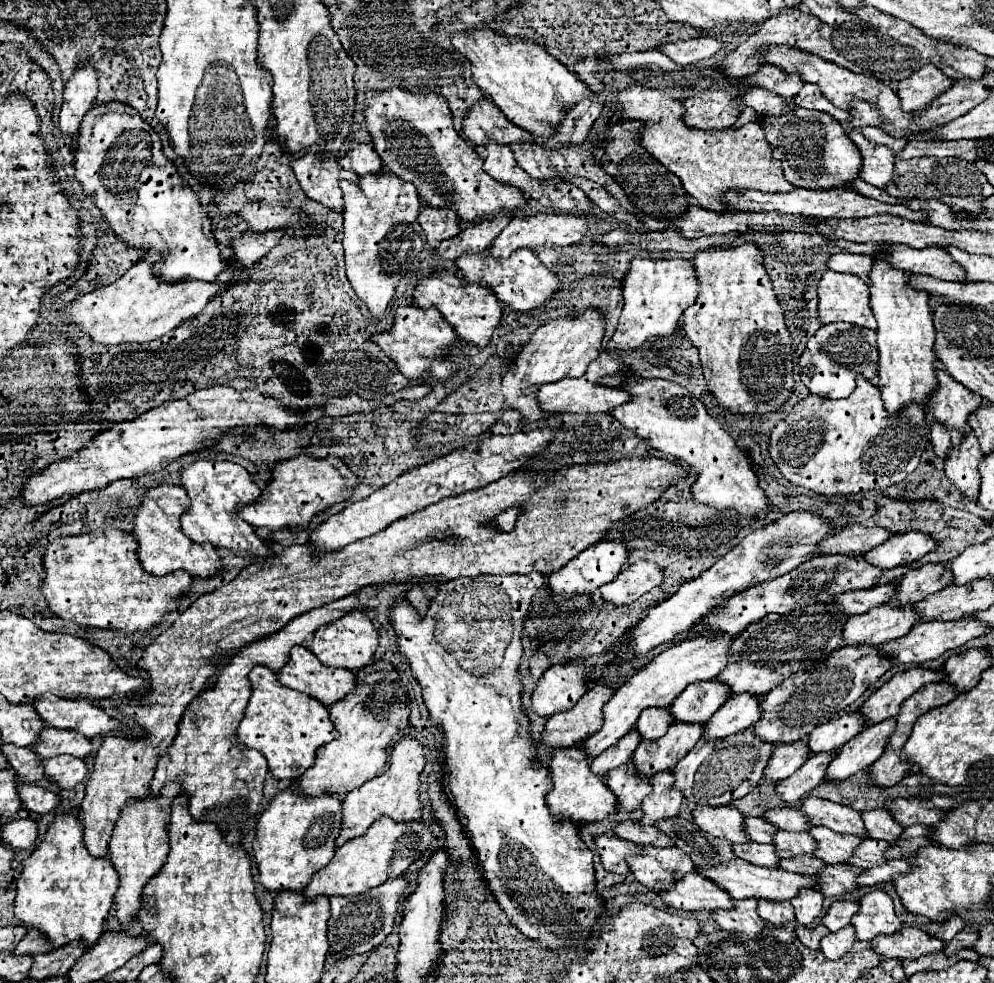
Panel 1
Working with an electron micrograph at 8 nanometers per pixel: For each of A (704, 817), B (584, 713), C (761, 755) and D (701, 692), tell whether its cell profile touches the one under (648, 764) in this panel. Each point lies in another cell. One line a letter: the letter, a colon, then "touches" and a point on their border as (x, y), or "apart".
A: apart
B: apart
C: touches (686, 754)
D: touches (689, 722)

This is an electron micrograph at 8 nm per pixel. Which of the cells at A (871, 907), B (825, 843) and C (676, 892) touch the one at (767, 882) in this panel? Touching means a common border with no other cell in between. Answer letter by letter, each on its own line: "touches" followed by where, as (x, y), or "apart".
A: apart
B: apart
C: touches (714, 883)

